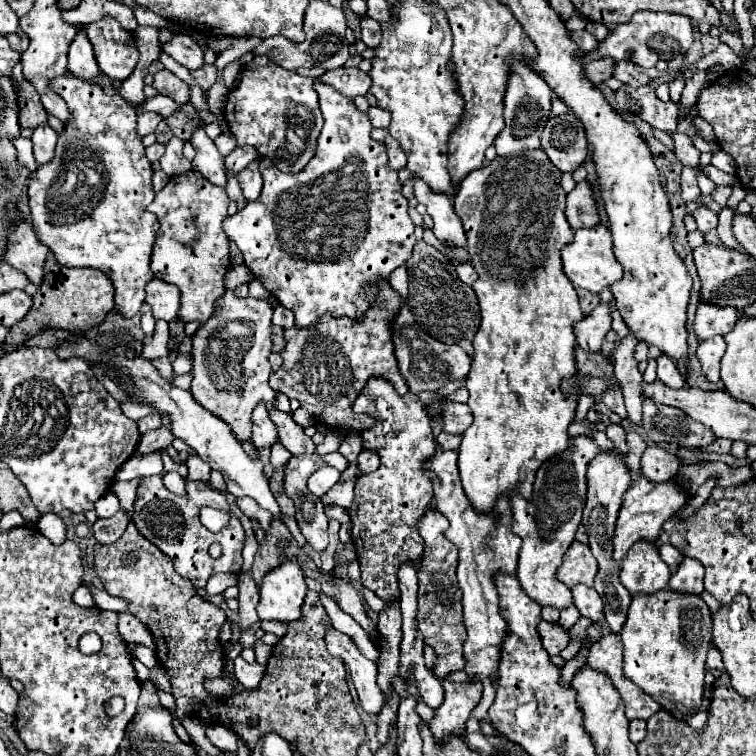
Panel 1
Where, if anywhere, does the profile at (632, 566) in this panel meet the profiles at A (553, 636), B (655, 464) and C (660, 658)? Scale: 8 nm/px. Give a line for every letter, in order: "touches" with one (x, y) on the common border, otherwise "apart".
A: apart
B: apart
C: touches (650, 594)

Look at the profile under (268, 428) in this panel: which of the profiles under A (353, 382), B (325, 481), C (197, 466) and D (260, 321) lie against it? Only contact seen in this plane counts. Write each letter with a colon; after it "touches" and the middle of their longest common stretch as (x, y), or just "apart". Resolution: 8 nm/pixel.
A: apart
B: apart
C: apart
D: touches (249, 415)

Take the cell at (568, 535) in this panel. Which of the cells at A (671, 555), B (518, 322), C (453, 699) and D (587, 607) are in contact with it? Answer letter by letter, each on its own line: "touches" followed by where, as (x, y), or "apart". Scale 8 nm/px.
A: apart
B: touches (536, 472)
C: apart
D: touches (571, 595)

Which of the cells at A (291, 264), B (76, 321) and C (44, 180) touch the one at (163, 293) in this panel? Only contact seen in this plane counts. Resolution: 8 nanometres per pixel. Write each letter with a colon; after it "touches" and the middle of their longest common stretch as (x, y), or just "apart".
A: apart
B: apart
C: touches (145, 291)

